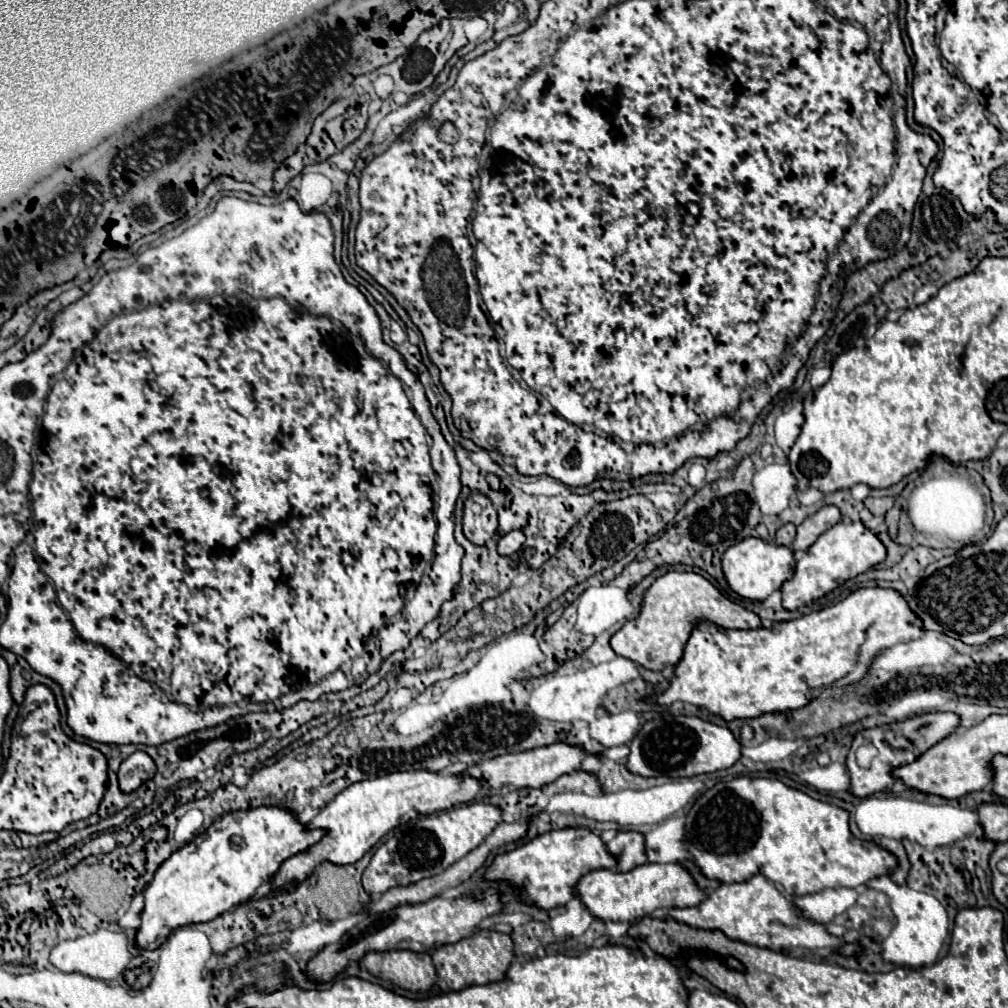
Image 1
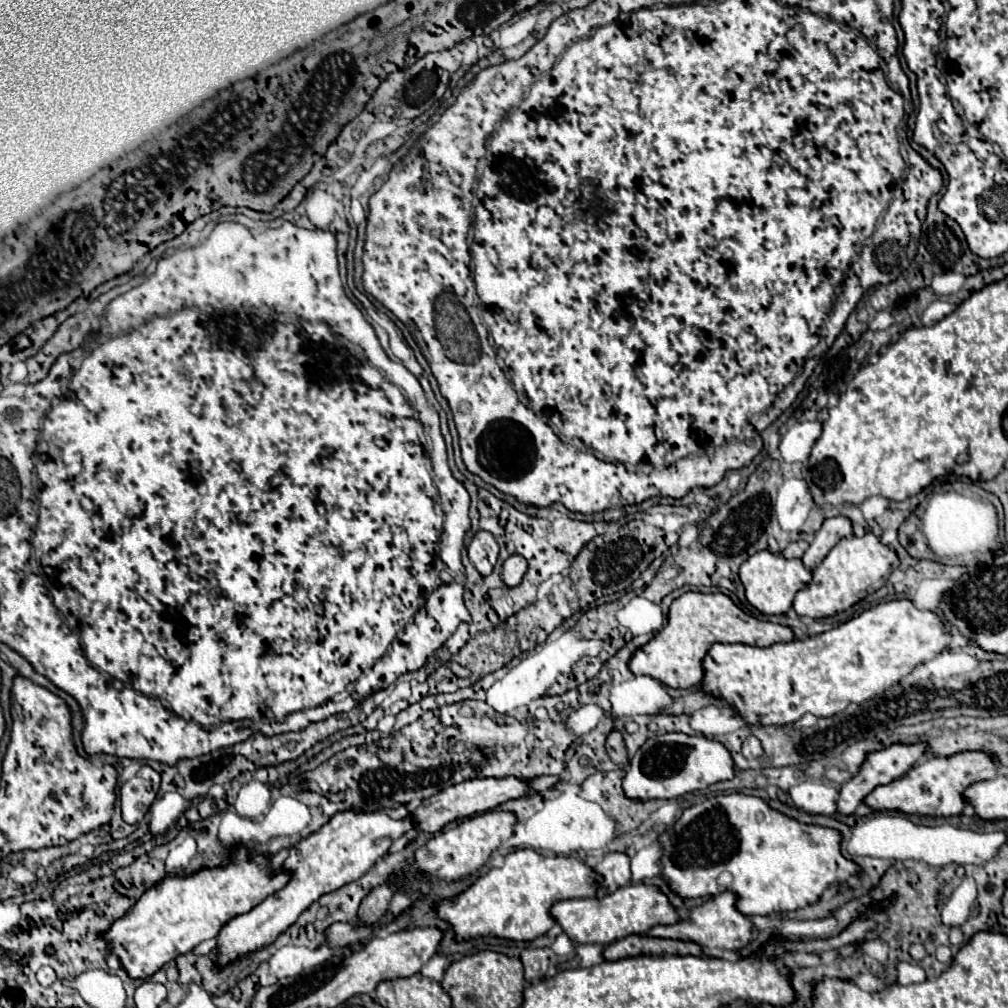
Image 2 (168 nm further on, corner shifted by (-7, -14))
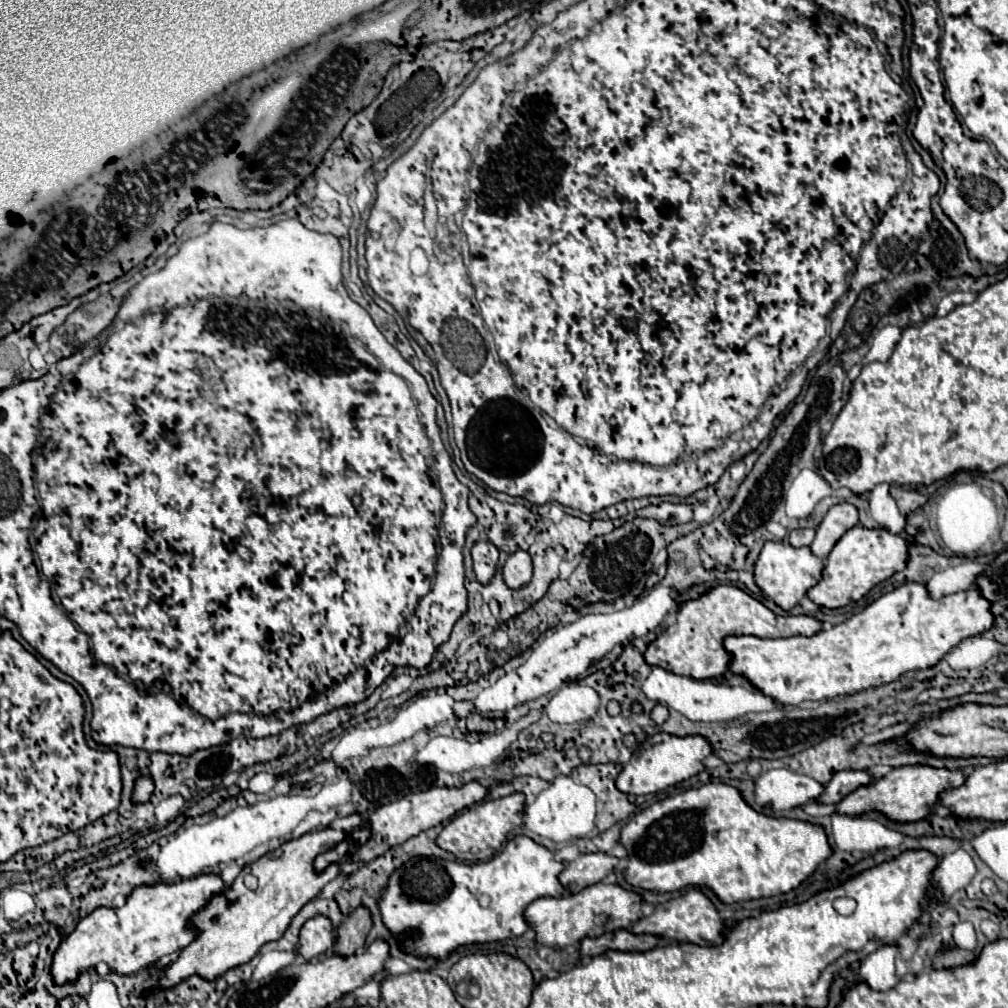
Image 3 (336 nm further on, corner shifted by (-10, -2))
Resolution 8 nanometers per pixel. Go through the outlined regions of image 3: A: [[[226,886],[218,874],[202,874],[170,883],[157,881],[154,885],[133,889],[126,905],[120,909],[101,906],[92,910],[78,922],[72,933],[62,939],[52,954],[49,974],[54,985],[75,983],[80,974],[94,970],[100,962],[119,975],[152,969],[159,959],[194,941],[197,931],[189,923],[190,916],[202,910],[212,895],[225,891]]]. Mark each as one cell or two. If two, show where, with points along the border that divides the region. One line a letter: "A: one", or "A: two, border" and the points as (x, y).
A: one

